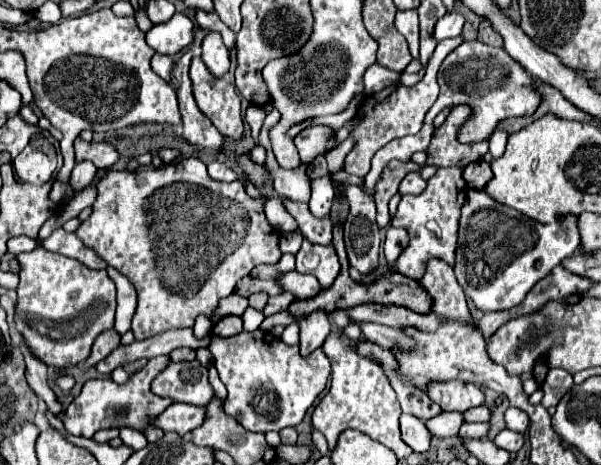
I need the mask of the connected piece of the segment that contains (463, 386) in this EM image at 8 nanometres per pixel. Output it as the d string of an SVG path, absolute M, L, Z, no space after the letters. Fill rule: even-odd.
M431 381L427 385L427 395L443 407L443 411L467 411L479 407L485 401L481 387L465 381Z

